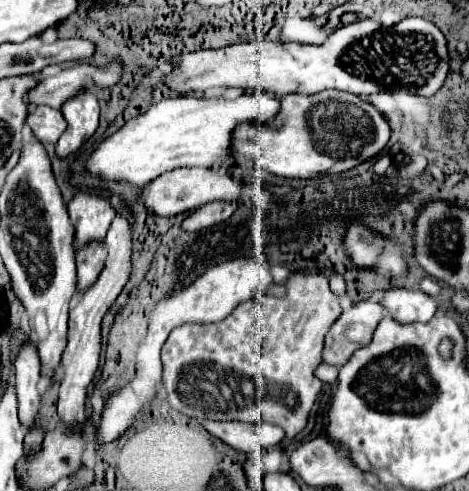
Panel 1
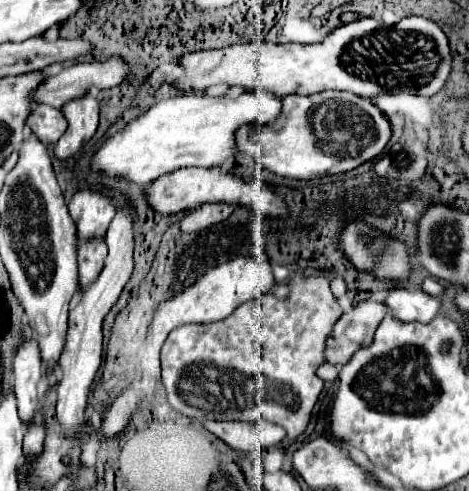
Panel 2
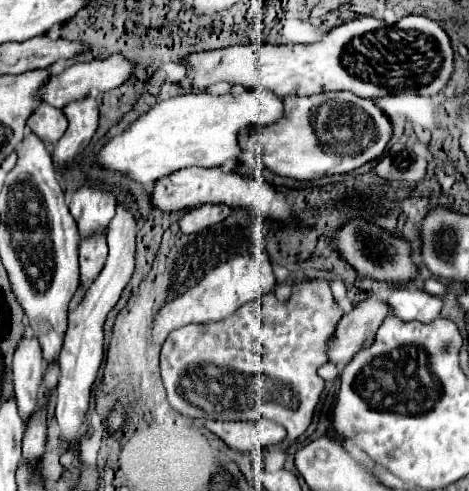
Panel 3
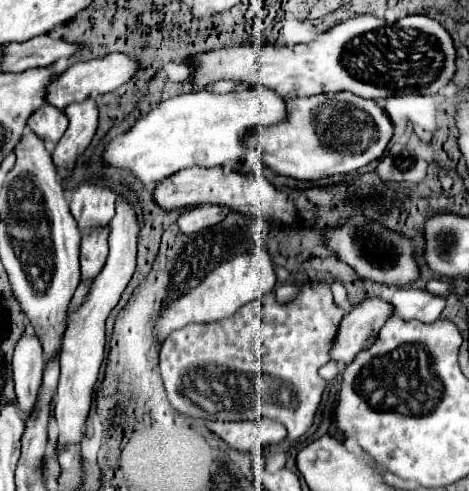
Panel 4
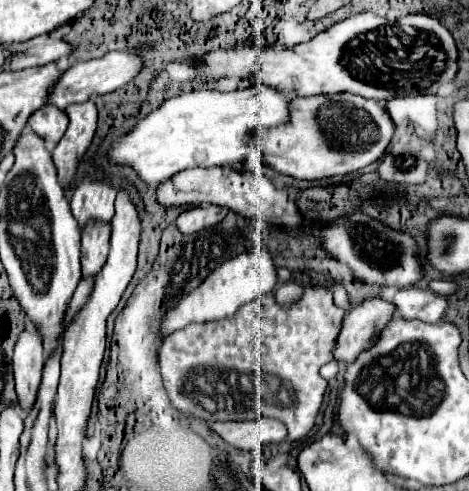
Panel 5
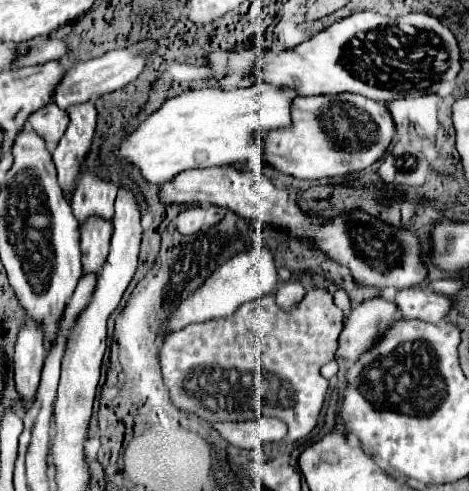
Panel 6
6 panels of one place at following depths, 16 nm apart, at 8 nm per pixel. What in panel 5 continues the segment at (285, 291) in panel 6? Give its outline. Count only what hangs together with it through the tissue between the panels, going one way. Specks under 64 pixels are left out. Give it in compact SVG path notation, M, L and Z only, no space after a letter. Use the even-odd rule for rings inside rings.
M290 280L290 282L282 282L278 284L276 288L276 300L282 304L282 306L288 306L288 302L294 302L300 294L302 294L302 286L296 282L296 280Z

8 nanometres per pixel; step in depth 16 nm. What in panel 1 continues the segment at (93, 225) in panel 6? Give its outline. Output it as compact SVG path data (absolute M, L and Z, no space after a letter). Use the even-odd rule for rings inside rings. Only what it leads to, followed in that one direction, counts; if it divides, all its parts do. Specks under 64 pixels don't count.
M88 244L84 248L78 250L76 254L76 294L86 292L86 288L90 288L100 272L104 270L104 262L106 262L106 248L104 244Z

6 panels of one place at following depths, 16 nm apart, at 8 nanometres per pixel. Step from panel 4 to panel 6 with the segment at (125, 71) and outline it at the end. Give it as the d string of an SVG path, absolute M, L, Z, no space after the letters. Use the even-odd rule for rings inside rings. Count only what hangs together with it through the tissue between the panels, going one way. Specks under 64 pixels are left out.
M140 42L136 46L130 46L126 50L114 50L114 52L108 52L100 58L94 58L94 60L88 60L88 62L78 62L76 66L72 66L64 78L60 80L60 84L56 86L54 94L52 94L52 102L58 104L58 108L66 110L68 106L72 104L80 104L80 102L88 102L88 100L94 100L98 96L104 96L108 92L114 92L122 86L126 86L128 82L132 82L146 66L146 54L152 52L156 48L154 42Z

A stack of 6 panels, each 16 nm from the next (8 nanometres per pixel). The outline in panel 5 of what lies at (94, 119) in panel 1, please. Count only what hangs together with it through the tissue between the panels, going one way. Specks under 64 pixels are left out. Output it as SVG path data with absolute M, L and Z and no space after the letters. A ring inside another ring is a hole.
M86 100L84 104L72 104L72 108L66 108L64 112L68 114L70 124L56 150L52 152L52 160L58 168L58 178L62 186L72 180L80 156L92 142L98 122L98 110L94 100Z

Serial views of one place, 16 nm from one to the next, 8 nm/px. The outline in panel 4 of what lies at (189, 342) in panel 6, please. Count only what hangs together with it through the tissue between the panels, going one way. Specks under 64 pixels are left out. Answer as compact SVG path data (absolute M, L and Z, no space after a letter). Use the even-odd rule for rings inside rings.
M326 282L294 284L298 286L298 294L286 304L278 302L270 292L240 306L230 318L210 324L188 324L180 330L174 330L164 340L160 350L160 372L168 400L178 412L204 420L236 420L236 416L240 416L240 412L236 412L236 372L240 372L240 376L248 376L248 380L252 380L252 408L248 408L248 412L260 412L260 416L284 424L288 430L288 440L300 438L310 428L322 392L326 388L326 382L318 376L318 368L330 360L328 350L336 336L336 324L340 324L344 310L334 302L330 286Z

